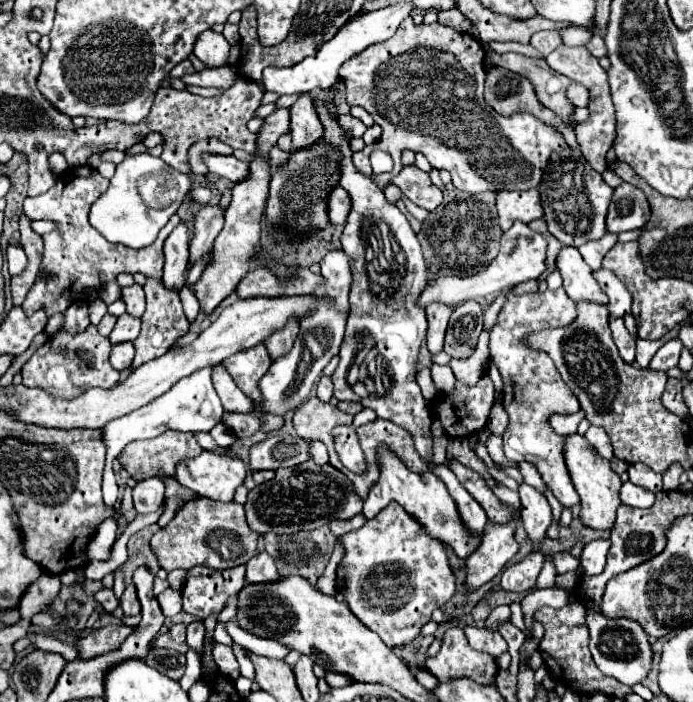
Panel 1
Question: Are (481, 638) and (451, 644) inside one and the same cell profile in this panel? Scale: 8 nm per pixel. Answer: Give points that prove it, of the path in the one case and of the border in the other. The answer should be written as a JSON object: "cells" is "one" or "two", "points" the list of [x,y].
{"cells":"two","points":[[463,629],[472,649],[483,651],[497,659]]}

